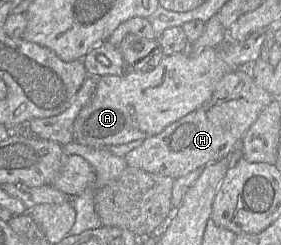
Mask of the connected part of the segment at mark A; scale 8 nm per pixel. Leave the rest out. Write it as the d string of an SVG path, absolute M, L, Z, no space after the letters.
M207 48L199 54L184 51L165 55L158 66L149 72L101 76L97 78L94 95L75 119L74 141L92 148L107 148L155 136L208 101L219 81L230 71L232 69L218 56L216 48Z

